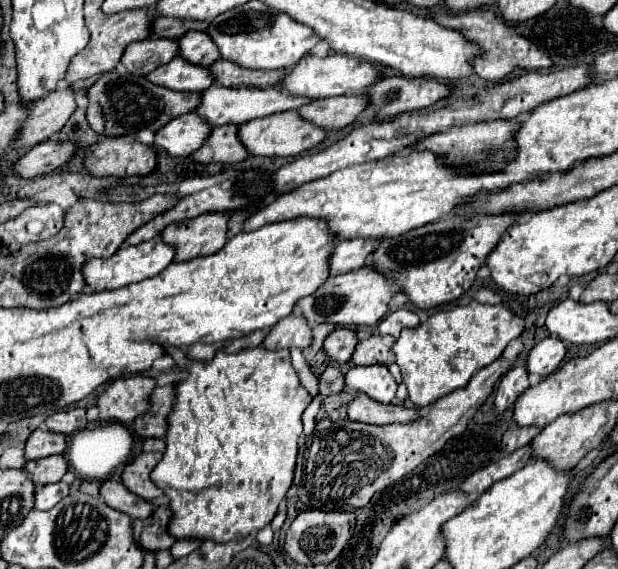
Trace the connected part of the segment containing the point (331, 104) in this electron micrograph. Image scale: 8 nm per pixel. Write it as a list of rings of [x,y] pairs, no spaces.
[[[342,95],[342,97],[326,97],[316,99],[310,105],[298,109],[298,113],[316,123],[318,127],[332,131],[332,129],[344,129],[346,125],[352,125],[360,113],[366,111],[366,99],[360,95]]]

